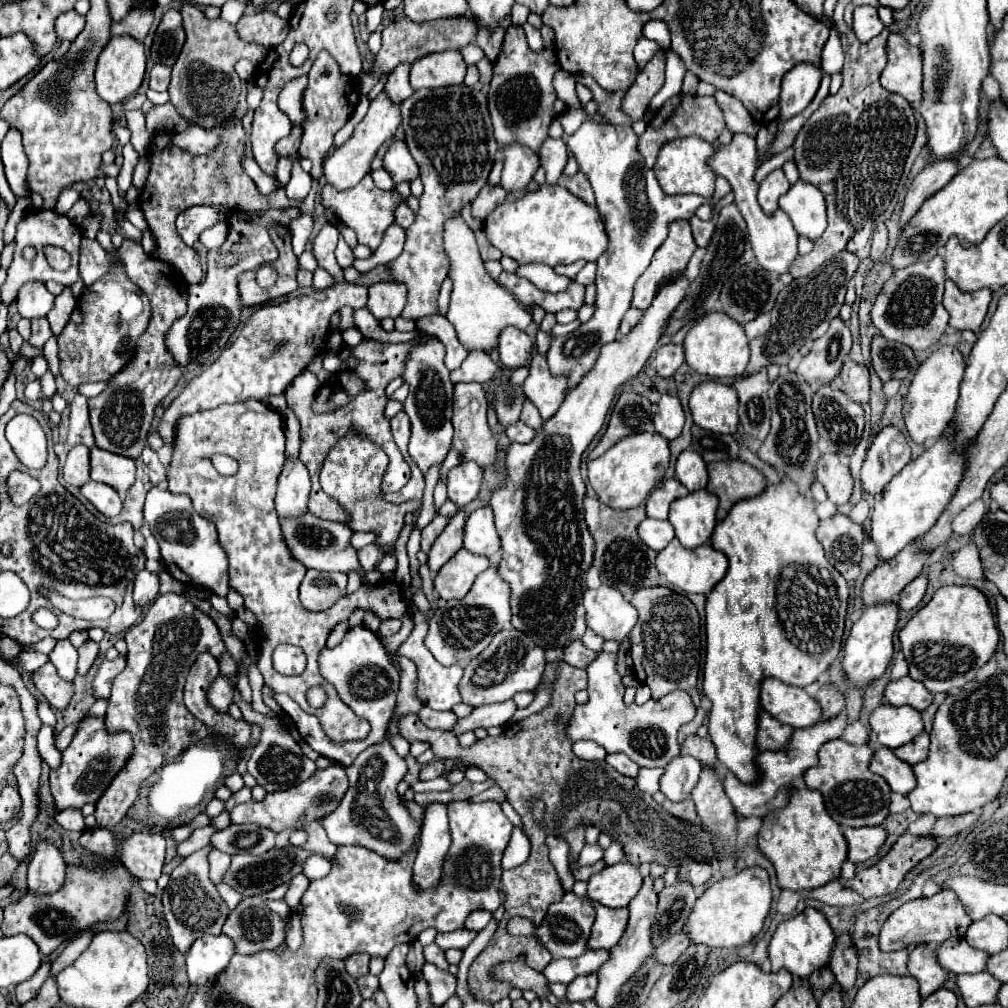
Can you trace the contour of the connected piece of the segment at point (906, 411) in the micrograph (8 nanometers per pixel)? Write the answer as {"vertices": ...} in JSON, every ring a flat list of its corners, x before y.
{"vertices":[[939,347,933,351,915,371,909,393,903,403,903,419,911,439,919,445,927,445,943,435,955,417,955,405,959,399,959,385,965,371,965,359,955,347]]}

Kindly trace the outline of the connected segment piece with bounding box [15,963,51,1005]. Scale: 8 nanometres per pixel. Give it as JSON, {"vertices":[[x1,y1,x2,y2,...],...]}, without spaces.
{"vertices":[[43,963,43,965,41,965,41,969,39,969,39,971,29,979,29,981,19,983,19,985,15,987,15,997,17,997,17,1001,19,1001,21,1005,37,997,37,993,39,993,39,989,41,989,41,985,43,985,43,983,45,983,45,979,49,977,49,967,51,967,49,963]]}

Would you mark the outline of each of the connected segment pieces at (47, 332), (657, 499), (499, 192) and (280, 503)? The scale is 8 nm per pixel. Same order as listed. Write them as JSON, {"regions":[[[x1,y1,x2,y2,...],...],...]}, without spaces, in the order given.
{"regions":[[[45,317,31,321,31,337,29,337,29,343,31,343,33,347,43,347,45,341,47,341,51,335,53,335,53,333,51,333,51,327,49,327,49,323,47,323]],[[667,479,663,481,649,497,647,497,647,517,651,519,667,519,667,511,669,505,679,499,685,497,689,491,677,481,677,479]],[[485,185,479,195,473,199,471,203,471,209,473,209,473,217,477,219,485,219,497,205,501,205,507,197,507,191,497,185,497,187,491,187,491,185]],[[285,459,283,471,277,481,277,513,279,517,299,517,307,513,307,493,311,491,311,481,307,467,301,459]]]}

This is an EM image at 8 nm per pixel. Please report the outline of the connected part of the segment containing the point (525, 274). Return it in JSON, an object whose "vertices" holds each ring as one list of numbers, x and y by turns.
{"vertices":[[531,263,531,265,521,265,515,275,531,281,537,289,541,291,549,291,549,293,557,293,557,291,565,291,571,285,569,277,557,275,551,267,547,265,539,265,539,263]]}

